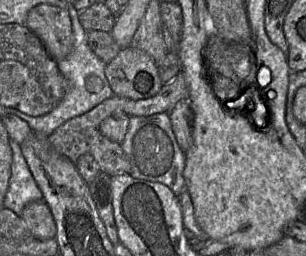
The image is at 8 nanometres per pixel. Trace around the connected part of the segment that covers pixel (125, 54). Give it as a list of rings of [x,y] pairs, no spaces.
[[[132,45],[122,48],[117,56],[105,64],[105,76],[113,91],[118,95],[133,100],[147,99],[155,96],[163,87],[157,64],[145,51]]]

